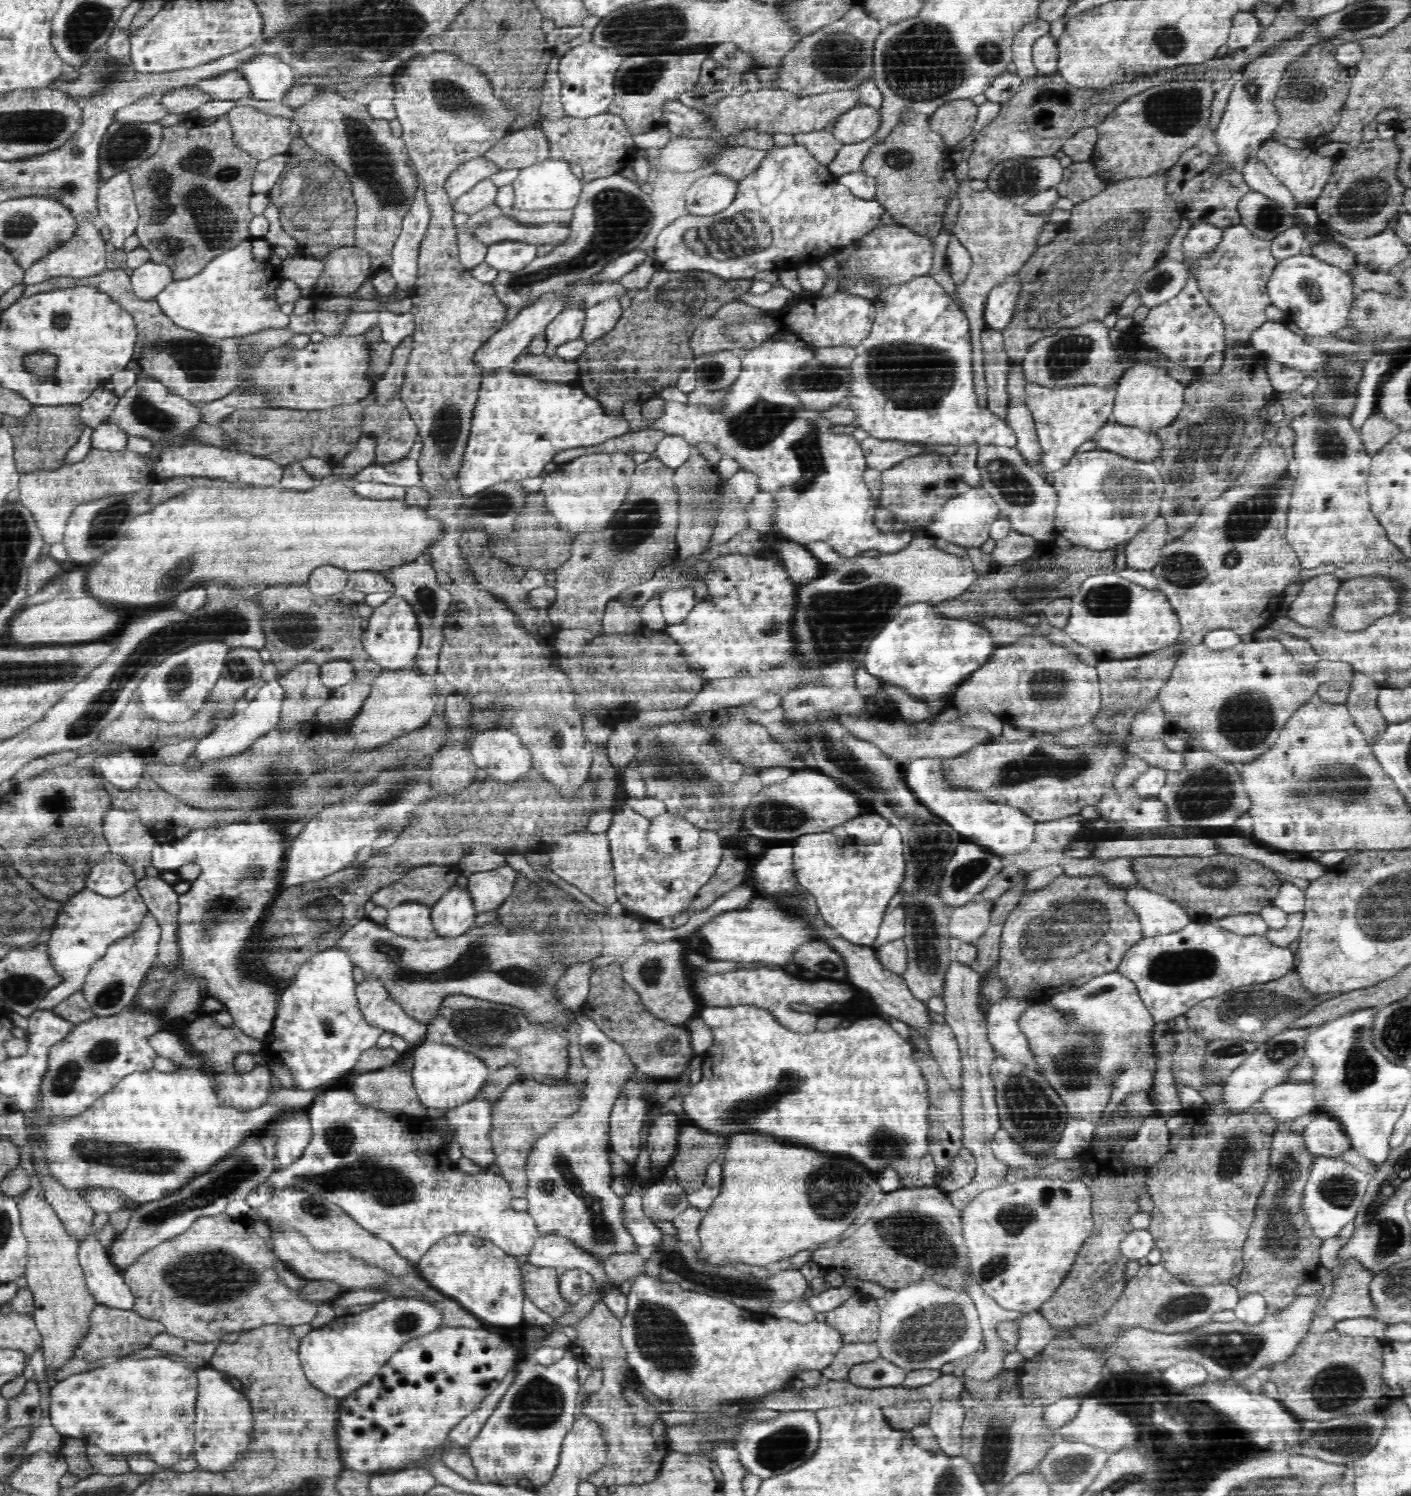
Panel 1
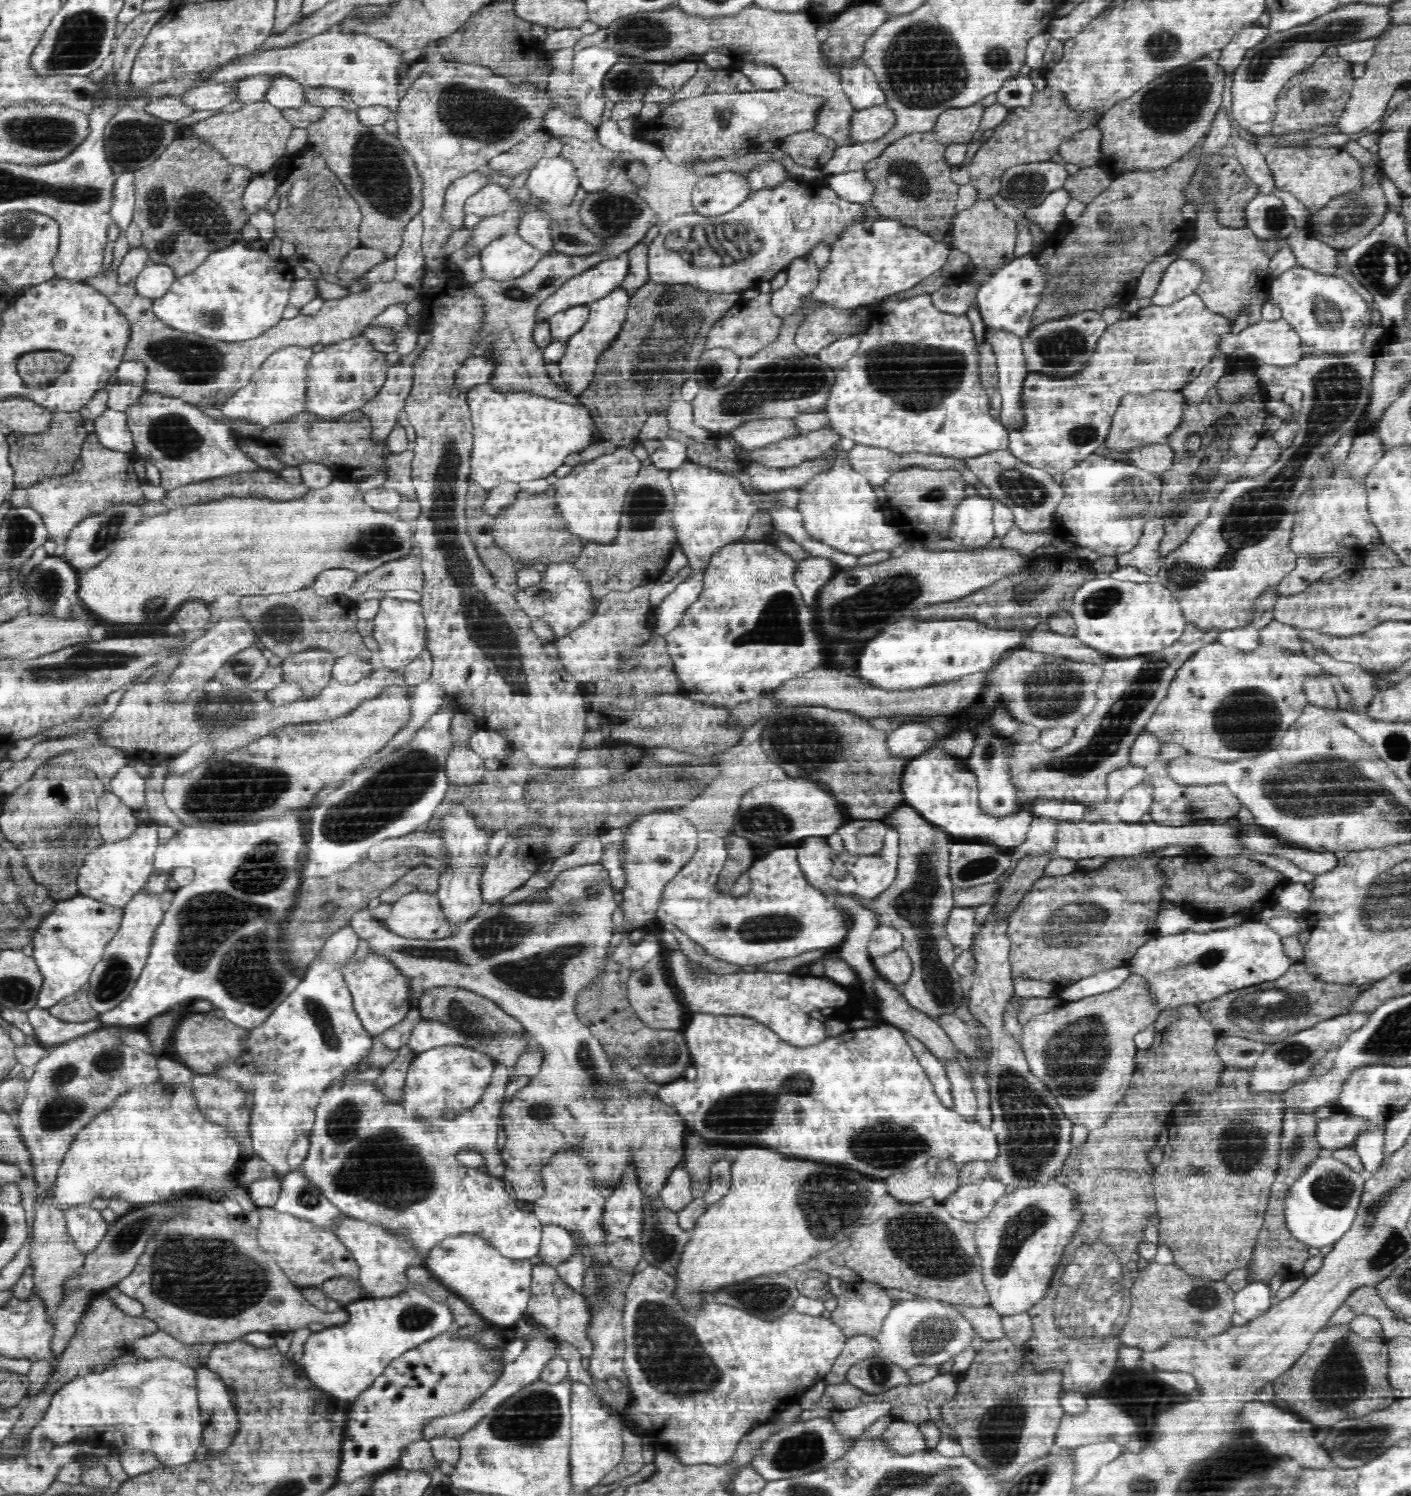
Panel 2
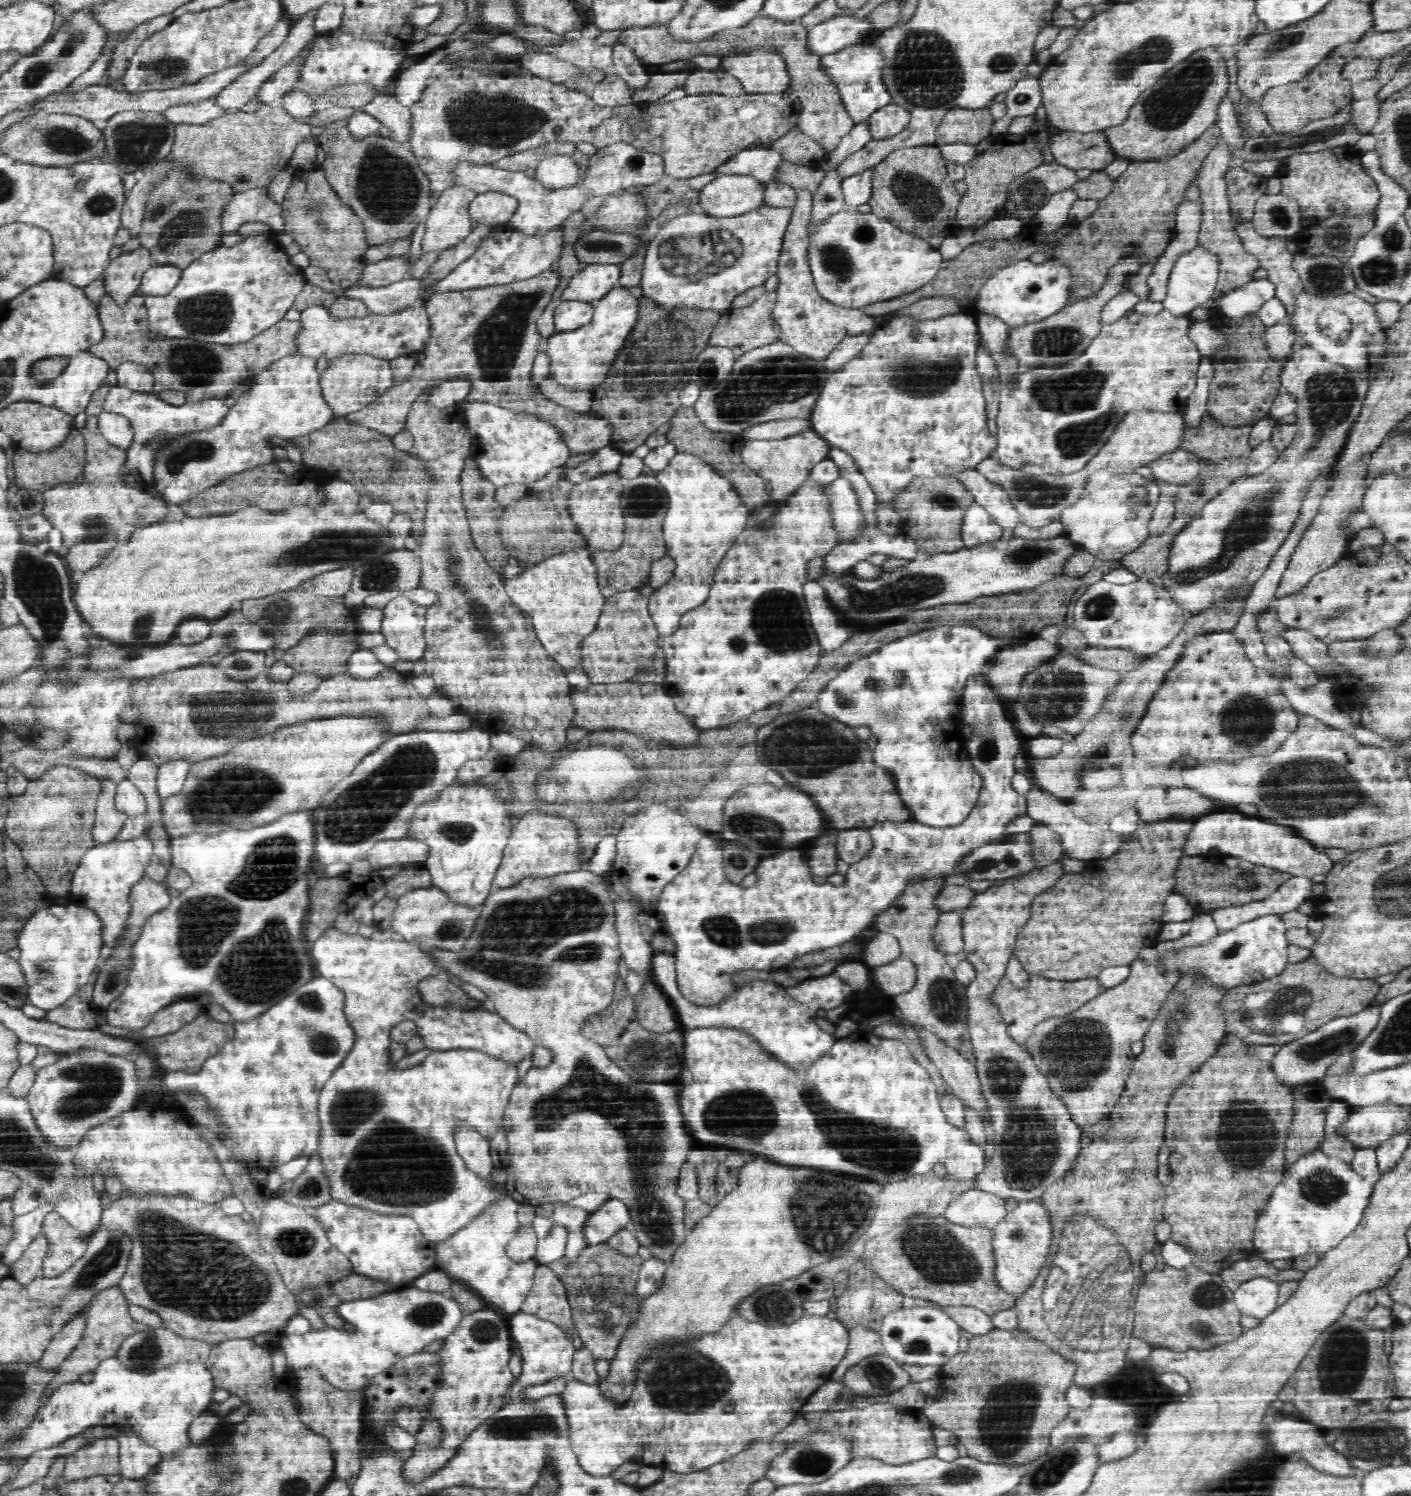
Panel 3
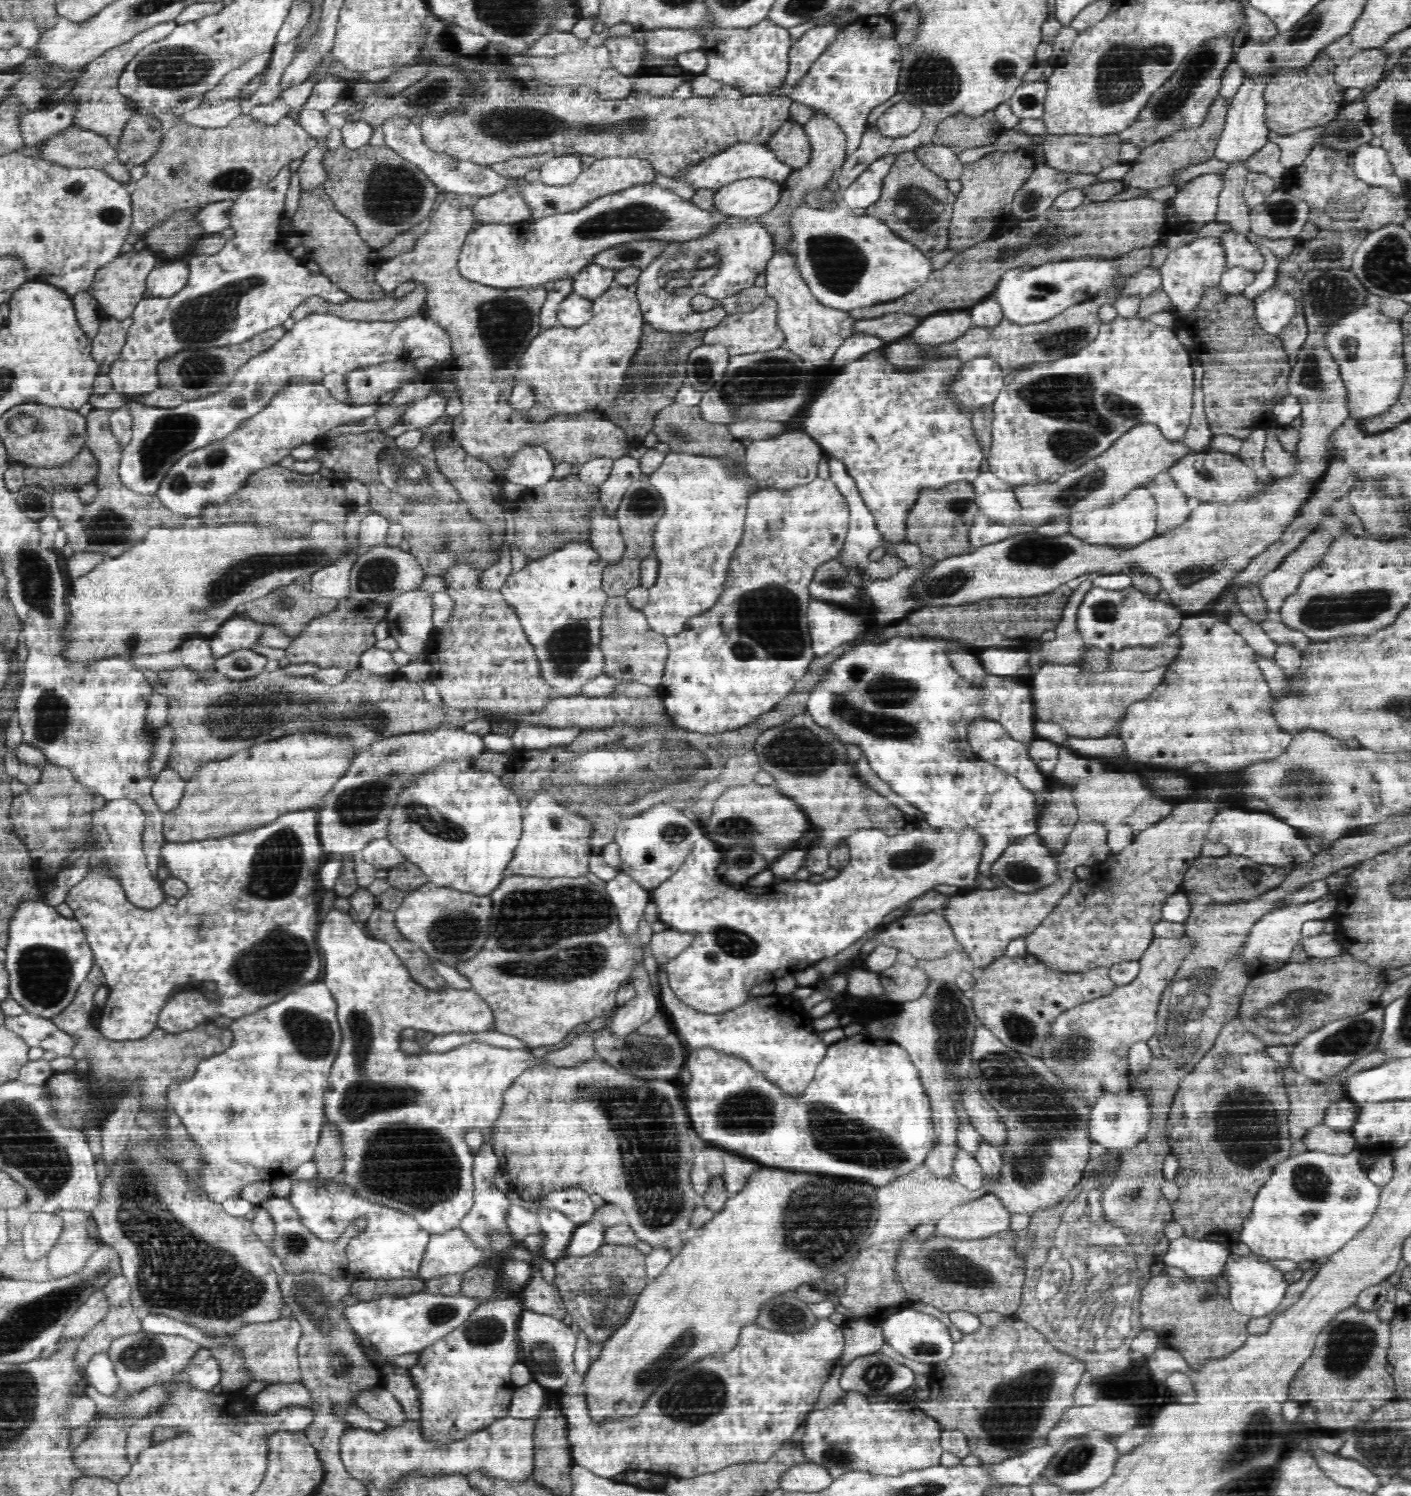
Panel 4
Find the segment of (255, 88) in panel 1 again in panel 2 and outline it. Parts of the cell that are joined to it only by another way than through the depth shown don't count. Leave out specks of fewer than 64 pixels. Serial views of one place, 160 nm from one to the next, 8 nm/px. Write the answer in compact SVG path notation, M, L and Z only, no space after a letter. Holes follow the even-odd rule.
M274 72L266 74L268 77L268 90L263 101L272 104L276 109L295 108L303 105L304 86L287 74Z

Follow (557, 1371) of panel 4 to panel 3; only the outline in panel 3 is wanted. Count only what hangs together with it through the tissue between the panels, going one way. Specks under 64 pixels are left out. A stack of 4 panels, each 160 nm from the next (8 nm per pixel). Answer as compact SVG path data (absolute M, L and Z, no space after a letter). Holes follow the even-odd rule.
M522 1312L510 1318L508 1323L510 1338L514 1338L514 1342L518 1346L516 1353L521 1356L522 1371L519 1376L514 1376L514 1380L502 1390L503 1400L518 1400L522 1398L528 1388L535 1384L571 1372L571 1364L576 1349L572 1342L566 1338L567 1334L562 1333L554 1323L540 1320ZM803 1312L803 1315L794 1320L792 1324L778 1325L778 1328L768 1328L758 1322L750 1322L746 1317L732 1314L728 1322L718 1332L702 1332L698 1338L663 1337L662 1340L654 1340L652 1344L644 1346L635 1354L634 1364L631 1365L631 1374L634 1375L634 1390L630 1400L622 1406L606 1399L597 1384L586 1384L574 1379L568 1382L562 1392L565 1401L566 1413L570 1422L571 1449L576 1455L579 1467L583 1472L594 1477L605 1477L612 1474L629 1459L642 1460L642 1464L666 1464L666 1468L674 1468L674 1472L694 1472L694 1470L708 1468L716 1462L723 1462L742 1452L748 1444L759 1437L776 1433L779 1428L784 1428L788 1421L801 1411L801 1407L809 1400L813 1392L816 1392L825 1382L830 1381L830 1374L844 1358L849 1343L849 1330L838 1319L827 1318L826 1315L811 1315Z

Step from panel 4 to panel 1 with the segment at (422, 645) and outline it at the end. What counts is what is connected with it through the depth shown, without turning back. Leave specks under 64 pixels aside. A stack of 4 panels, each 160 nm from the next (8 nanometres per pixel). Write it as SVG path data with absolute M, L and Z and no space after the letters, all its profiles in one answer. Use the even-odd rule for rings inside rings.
M394 594L386 602L373 607L368 626L363 630L360 640L370 658L383 669L400 669L409 665L415 659L420 646L418 621L410 604L401 596Z

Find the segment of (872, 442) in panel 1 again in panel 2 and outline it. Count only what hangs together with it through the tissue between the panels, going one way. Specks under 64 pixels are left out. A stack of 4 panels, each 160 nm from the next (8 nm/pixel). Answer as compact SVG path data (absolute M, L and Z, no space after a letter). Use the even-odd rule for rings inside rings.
M857 444L850 451L854 469L865 474L870 484L884 484L894 473L901 469L920 466L930 469L953 469L960 471L965 463L963 459L940 454L911 451L896 453L888 448Z

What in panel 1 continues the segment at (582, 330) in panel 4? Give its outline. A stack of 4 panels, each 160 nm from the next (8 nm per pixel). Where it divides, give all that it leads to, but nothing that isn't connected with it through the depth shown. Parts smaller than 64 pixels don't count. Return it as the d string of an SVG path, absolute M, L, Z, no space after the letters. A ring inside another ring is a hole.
M617 301L598 303L594 307L587 308L581 337L586 342L593 343L608 335L621 319L623 312Z

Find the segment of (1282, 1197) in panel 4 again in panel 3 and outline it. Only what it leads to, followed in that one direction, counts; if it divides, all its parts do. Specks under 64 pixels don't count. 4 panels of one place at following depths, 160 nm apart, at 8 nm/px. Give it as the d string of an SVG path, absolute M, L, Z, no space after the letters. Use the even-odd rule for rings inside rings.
M1320 1149L1303 1156L1286 1170L1268 1208L1257 1220L1257 1255L1274 1261L1312 1253L1321 1255L1334 1248L1356 1230L1371 1196L1370 1188L1372 1184L1356 1174L1348 1164L1338 1162Z

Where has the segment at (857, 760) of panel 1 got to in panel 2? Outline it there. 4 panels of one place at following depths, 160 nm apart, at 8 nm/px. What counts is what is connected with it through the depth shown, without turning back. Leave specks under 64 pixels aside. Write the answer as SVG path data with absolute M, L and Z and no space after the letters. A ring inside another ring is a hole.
M903 797L883 818L899 834L898 874L878 904L870 910L882 914L882 924L894 925L904 938L903 950L909 955L912 970L908 981L900 986L910 1004L929 1013L934 1019L940 1014L952 1014L963 996L966 978L955 971L954 945L945 927L950 911L955 907L954 886L949 875L949 852L954 844L946 829L934 826L918 809L914 810Z

